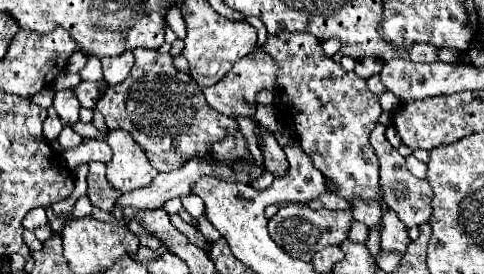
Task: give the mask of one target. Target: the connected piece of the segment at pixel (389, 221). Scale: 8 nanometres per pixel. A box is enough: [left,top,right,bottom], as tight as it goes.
[381,208,411,254]

